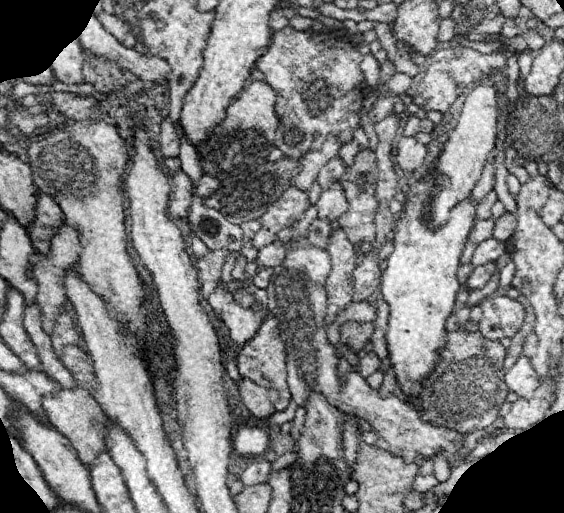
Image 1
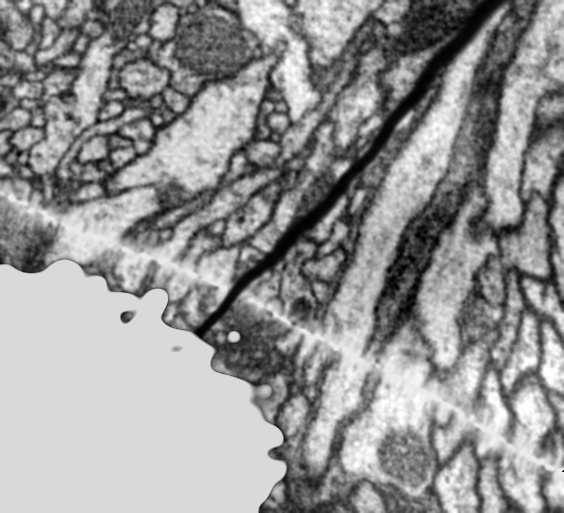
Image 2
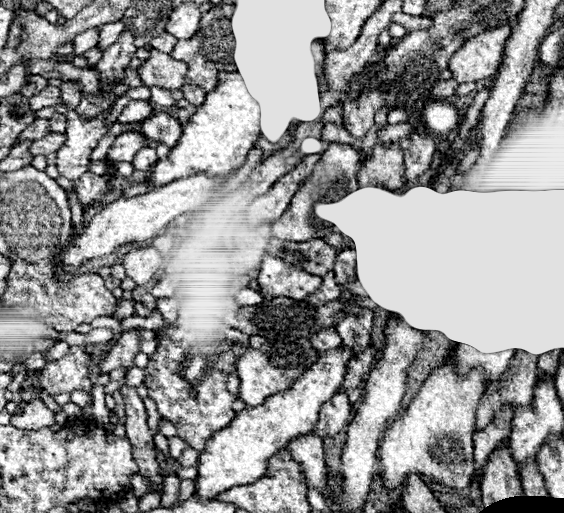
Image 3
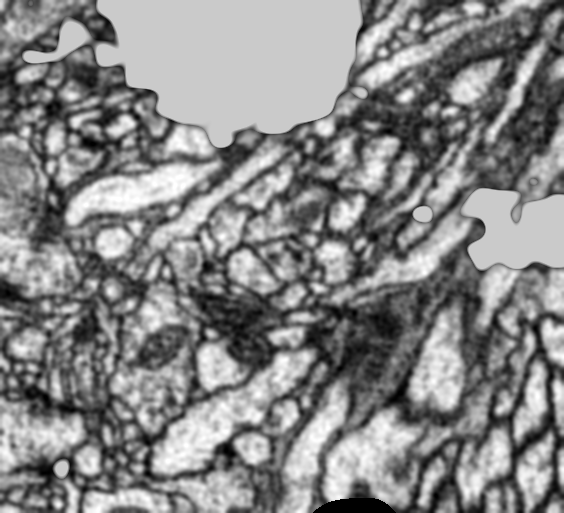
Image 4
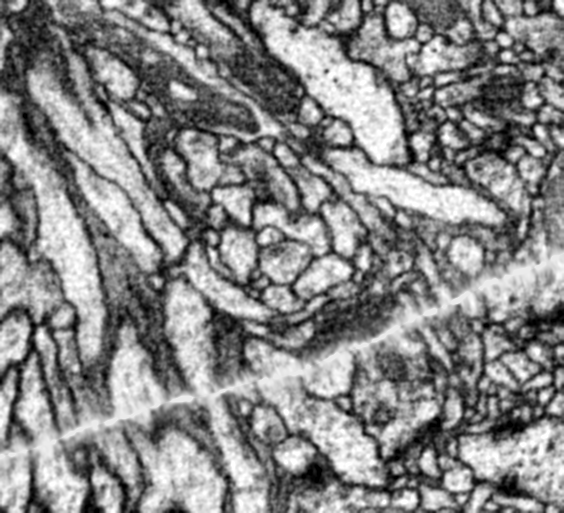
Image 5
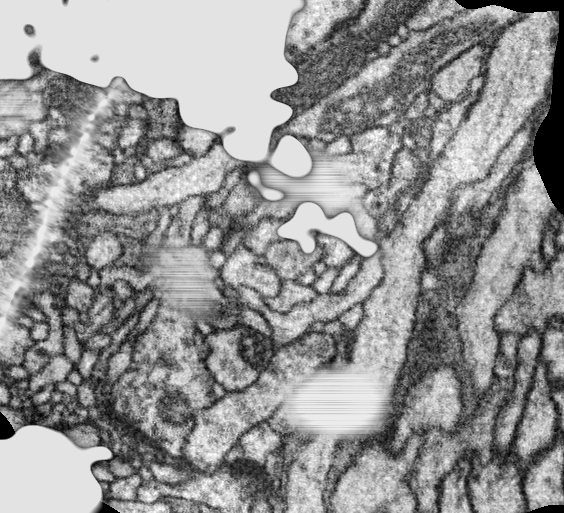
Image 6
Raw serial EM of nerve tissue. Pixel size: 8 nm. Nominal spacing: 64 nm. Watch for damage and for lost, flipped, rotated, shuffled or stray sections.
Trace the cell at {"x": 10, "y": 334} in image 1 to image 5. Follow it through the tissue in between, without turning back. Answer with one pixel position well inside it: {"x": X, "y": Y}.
{"x": 33, "y": 410}

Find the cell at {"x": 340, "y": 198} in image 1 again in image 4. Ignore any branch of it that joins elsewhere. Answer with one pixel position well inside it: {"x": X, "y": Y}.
{"x": 227, "y": 227}

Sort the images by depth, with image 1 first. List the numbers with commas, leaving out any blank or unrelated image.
1, 2, 3, 4, 5, 6

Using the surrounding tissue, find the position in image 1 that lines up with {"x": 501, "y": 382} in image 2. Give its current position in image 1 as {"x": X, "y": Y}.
{"x": 13, "y": 284}

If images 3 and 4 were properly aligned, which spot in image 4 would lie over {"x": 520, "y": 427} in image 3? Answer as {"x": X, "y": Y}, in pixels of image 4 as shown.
{"x": 470, "y": 451}

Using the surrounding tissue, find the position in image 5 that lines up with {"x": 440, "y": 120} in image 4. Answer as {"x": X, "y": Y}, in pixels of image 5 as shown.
{"x": 143, "y": 112}

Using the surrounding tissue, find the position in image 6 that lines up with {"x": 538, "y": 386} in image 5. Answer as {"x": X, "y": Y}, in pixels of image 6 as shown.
{"x": 19, "y": 378}

